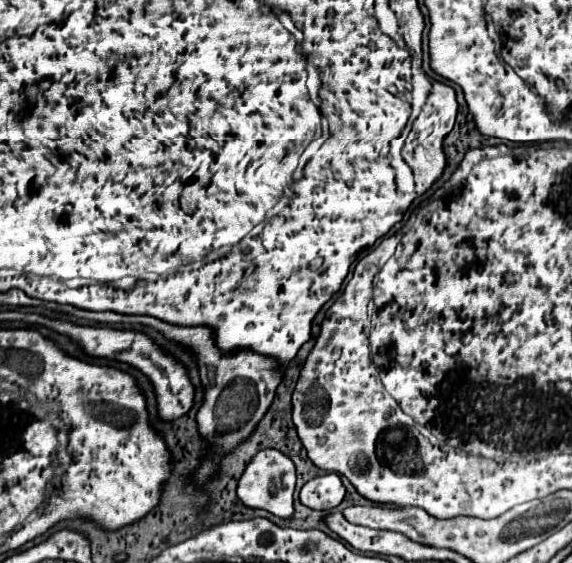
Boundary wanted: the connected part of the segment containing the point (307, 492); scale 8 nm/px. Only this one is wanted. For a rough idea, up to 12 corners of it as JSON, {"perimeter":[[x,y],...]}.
{"perimeter":[[340,475],[308,481],[300,501],[314,511],[342,503],[346,489]]}

